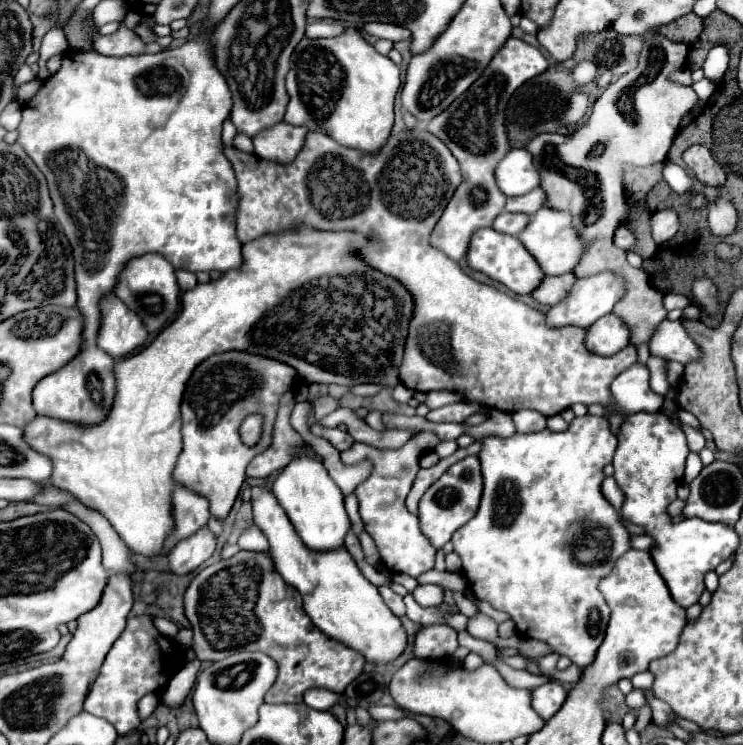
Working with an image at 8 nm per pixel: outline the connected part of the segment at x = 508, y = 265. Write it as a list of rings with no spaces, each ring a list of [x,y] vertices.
[[[493,228],[477,230],[475,238],[471,238],[467,262],[473,270],[479,270],[479,272],[487,274],[489,278],[499,280],[501,284],[505,284],[515,294],[531,294],[537,288],[537,284],[545,278],[537,260],[527,252],[527,248],[515,236],[501,234]]]

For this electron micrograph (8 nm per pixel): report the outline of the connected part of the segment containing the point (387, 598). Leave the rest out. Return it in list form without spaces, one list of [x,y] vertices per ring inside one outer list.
[[[379,586],[379,594],[395,616],[399,616],[399,618],[405,616],[405,604],[403,604],[403,598],[399,594],[395,594],[389,586]]]

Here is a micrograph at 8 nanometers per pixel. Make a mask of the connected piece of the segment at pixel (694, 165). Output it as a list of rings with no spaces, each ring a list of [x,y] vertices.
[[[693,144],[683,152],[685,164],[695,172],[697,180],[707,186],[723,186],[725,184],[725,172],[723,168],[713,160],[711,152],[703,144]]]

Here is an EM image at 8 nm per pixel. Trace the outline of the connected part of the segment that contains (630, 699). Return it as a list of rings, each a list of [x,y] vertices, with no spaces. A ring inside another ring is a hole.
[[[633,690],[625,697],[625,702],[630,711],[636,712],[645,704],[645,697],[643,690]]]

